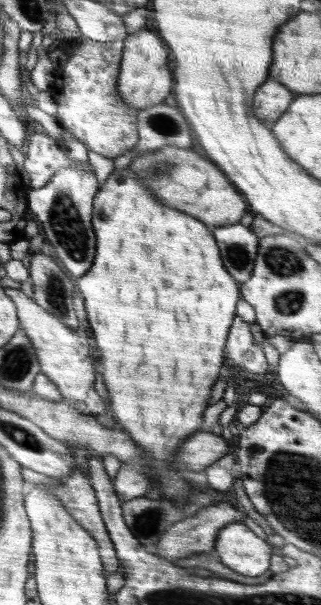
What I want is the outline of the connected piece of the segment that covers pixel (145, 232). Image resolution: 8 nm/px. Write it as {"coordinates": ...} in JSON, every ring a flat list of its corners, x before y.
{"coordinates":[[127,166,122,170,115,170,108,176,104,187,100,188,100,196,96,196,96,220,92,224,96,224,96,236,100,236,100,252,96,252,96,268,92,268,92,272,81,276,80,279,75,280,76,291,84,298,86,316,88,323,92,328,95,340,100,340,99,352,101,353,101,374,104,376,104,382,108,386,108,396,110,404,112,404,112,412,114,412,114,419,118,420,116,425,120,428,128,428,128,432,132,432,132,436,136,436,136,440,140,440,140,444,144,444,144,452,148,452,150,462,160,462,166,466,166,470,162,472,162,476,158,478,160,482,160,490,163,493,163,498,174,500,178,494,188,494,190,486,184,478,180,478,182,472,178,472,176,465,168,464,172,462,172,456,176,454,178,446,194,432,200,430,202,424,202,414,208,406,208,398,212,392,212,386,220,374,222,368,222,360,224,360,224,348,226,348,226,336,231,330,232,320,234,319,234,308,239,304,240,293,242,286,238,286,238,282,226,272,226,268,222,266,222,258,218,254,218,246,214,242,214,236,208,232,208,228,198,222,192,216,186,216,184,212,172,210,162,206,160,202,154,200,154,194,148,192,149,188,139,174,135,174,132,169]]}

